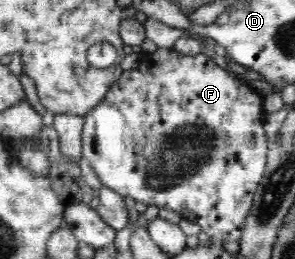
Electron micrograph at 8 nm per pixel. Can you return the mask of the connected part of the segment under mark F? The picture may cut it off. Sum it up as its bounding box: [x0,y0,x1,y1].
[83,49,269,242]

